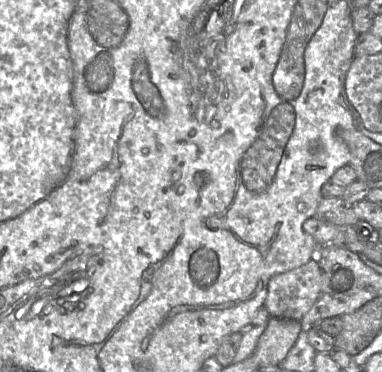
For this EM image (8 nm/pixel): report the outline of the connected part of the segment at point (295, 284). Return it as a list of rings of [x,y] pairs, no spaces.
[[[311,259],[291,271],[272,276],[264,306],[271,317],[301,321],[319,298],[321,289],[321,268],[317,259]]]

